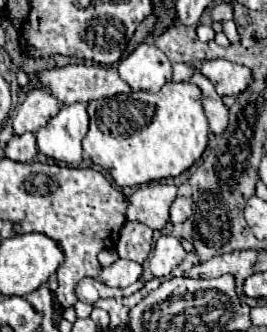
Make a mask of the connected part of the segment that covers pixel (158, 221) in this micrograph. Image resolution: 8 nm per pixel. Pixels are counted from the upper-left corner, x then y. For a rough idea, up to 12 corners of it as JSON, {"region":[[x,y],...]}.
{"region":[[150,183],[128,197],[126,219],[162,229],[176,185]]}

